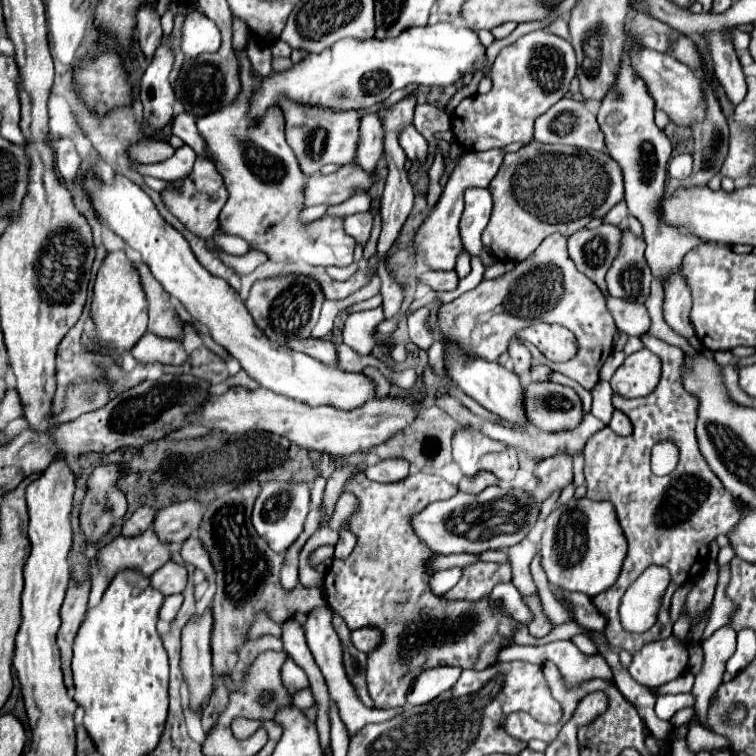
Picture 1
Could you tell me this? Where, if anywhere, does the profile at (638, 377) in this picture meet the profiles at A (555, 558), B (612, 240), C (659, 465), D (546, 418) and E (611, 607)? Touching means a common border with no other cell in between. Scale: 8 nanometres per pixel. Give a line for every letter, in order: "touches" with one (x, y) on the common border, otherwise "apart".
A: apart
B: apart
C: apart
D: apart
E: touches (657, 383)

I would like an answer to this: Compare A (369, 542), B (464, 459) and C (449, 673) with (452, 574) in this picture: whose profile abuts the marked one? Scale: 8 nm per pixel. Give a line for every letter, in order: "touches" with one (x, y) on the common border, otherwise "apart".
A: touches (430, 588)
B: apart
C: apart

